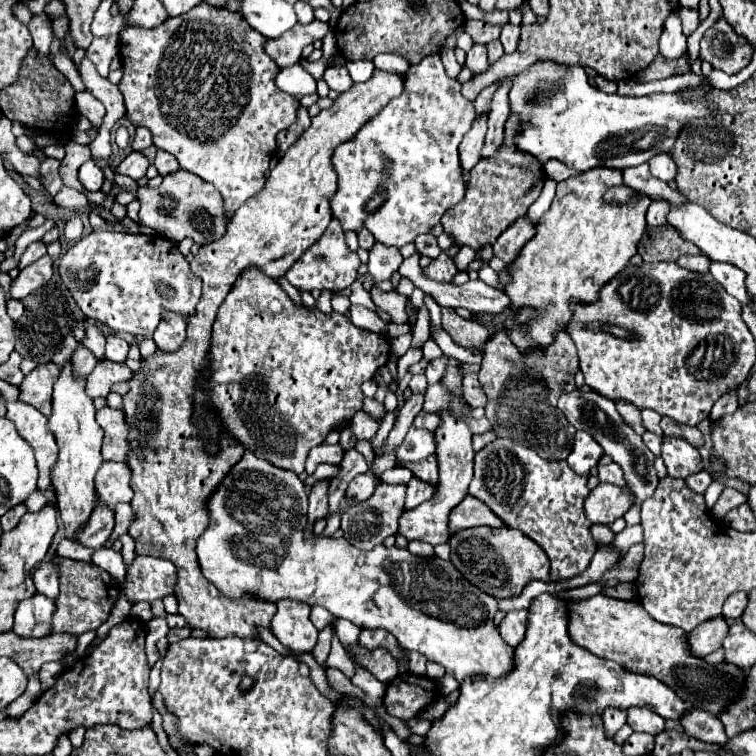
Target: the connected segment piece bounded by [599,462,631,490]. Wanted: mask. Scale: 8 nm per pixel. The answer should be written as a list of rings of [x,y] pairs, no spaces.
[[[611,462],[611,464],[607,464],[607,466],[599,466],[599,480],[631,490],[629,484],[627,484],[627,480],[625,480],[625,476],[623,476],[623,470],[621,470],[615,462]]]

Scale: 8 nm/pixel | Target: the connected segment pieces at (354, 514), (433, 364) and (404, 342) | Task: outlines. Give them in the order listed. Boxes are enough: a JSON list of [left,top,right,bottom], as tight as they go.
[[341,482,407,550],[425,355,447,384],[391,332,413,356]]

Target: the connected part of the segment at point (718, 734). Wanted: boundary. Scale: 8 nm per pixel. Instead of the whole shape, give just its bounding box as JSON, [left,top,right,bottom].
[679,710,727,744]

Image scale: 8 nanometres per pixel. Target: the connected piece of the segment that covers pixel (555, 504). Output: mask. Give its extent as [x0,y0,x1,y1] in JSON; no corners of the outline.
[469,438,595,580]

